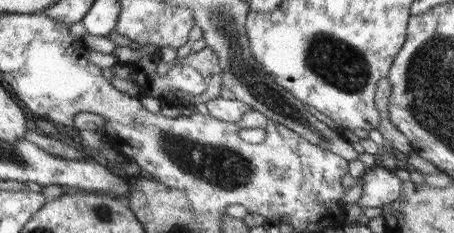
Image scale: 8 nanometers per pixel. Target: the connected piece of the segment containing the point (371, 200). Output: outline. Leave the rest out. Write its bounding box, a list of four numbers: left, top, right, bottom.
[356,167,403,213]

